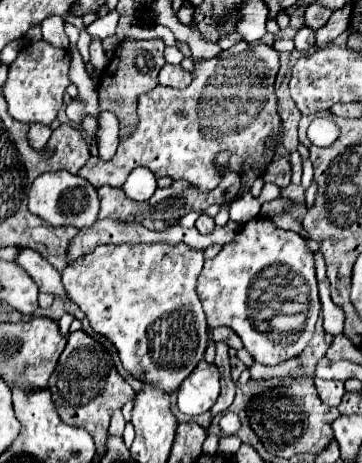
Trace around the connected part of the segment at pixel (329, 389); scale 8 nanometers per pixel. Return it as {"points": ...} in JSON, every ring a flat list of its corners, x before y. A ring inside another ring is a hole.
{"points":[[315,378,315,388,319,392,319,398,327,406,339,406,341,404,341,398,345,394,343,382,337,382,337,380,321,380,321,378]]}

